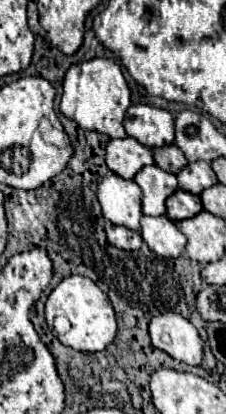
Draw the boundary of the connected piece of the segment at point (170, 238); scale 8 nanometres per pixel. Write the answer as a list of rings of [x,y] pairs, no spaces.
[[[166,215],[160,217],[142,217],[140,235],[148,243],[150,251],[160,257],[178,257],[184,251],[186,237],[180,233],[178,225],[170,221]]]

